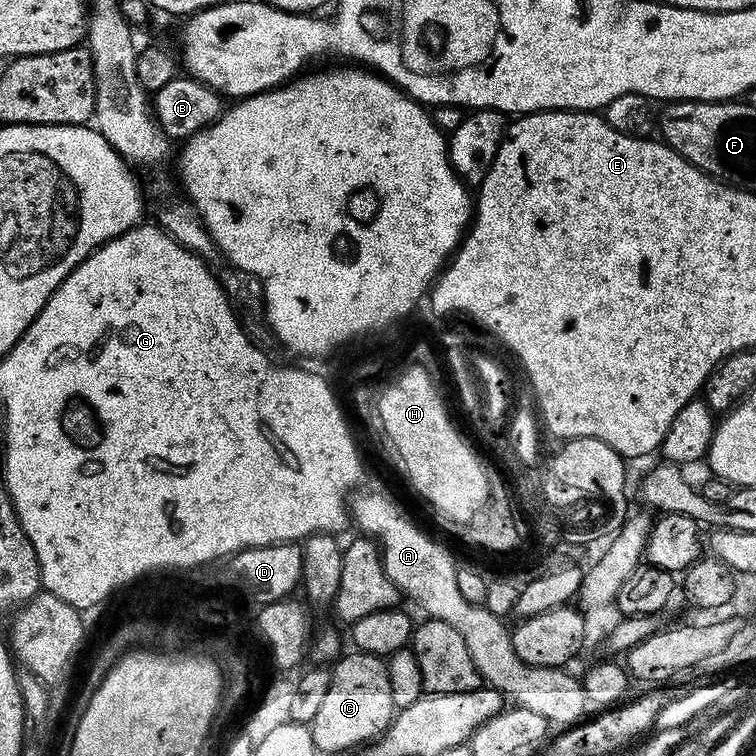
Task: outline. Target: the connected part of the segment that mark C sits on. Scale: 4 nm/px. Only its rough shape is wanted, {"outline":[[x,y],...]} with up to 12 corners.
{"outline":[[335,661],[312,723],[317,753],[367,745],[397,711],[388,665]]}

